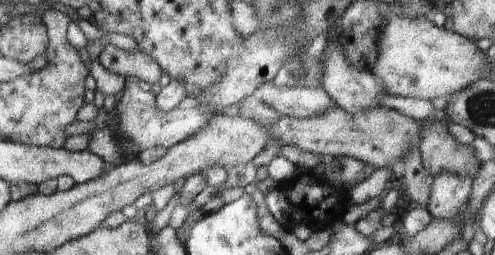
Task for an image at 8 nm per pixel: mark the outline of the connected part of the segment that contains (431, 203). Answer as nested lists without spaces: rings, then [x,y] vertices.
[[[440,171],[433,178],[427,209],[433,217],[450,218],[458,214],[466,202],[472,184],[470,173],[454,174]]]

